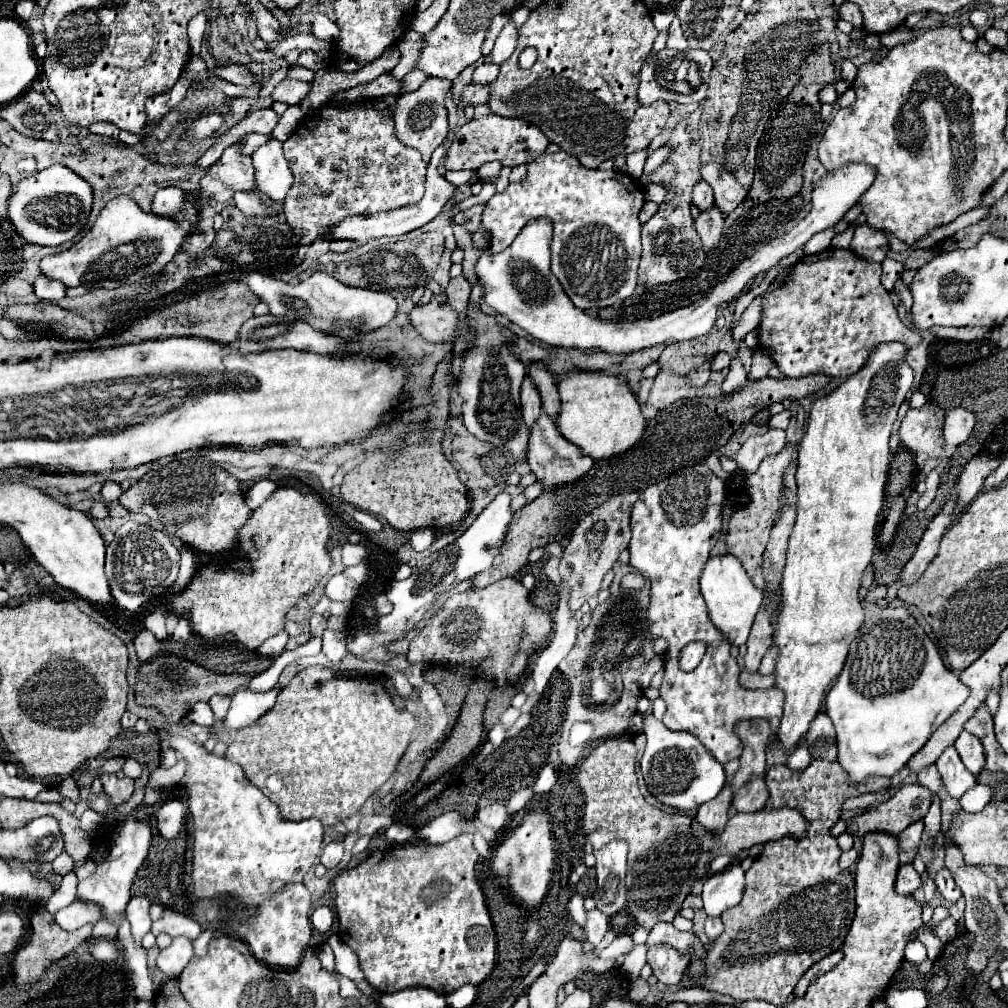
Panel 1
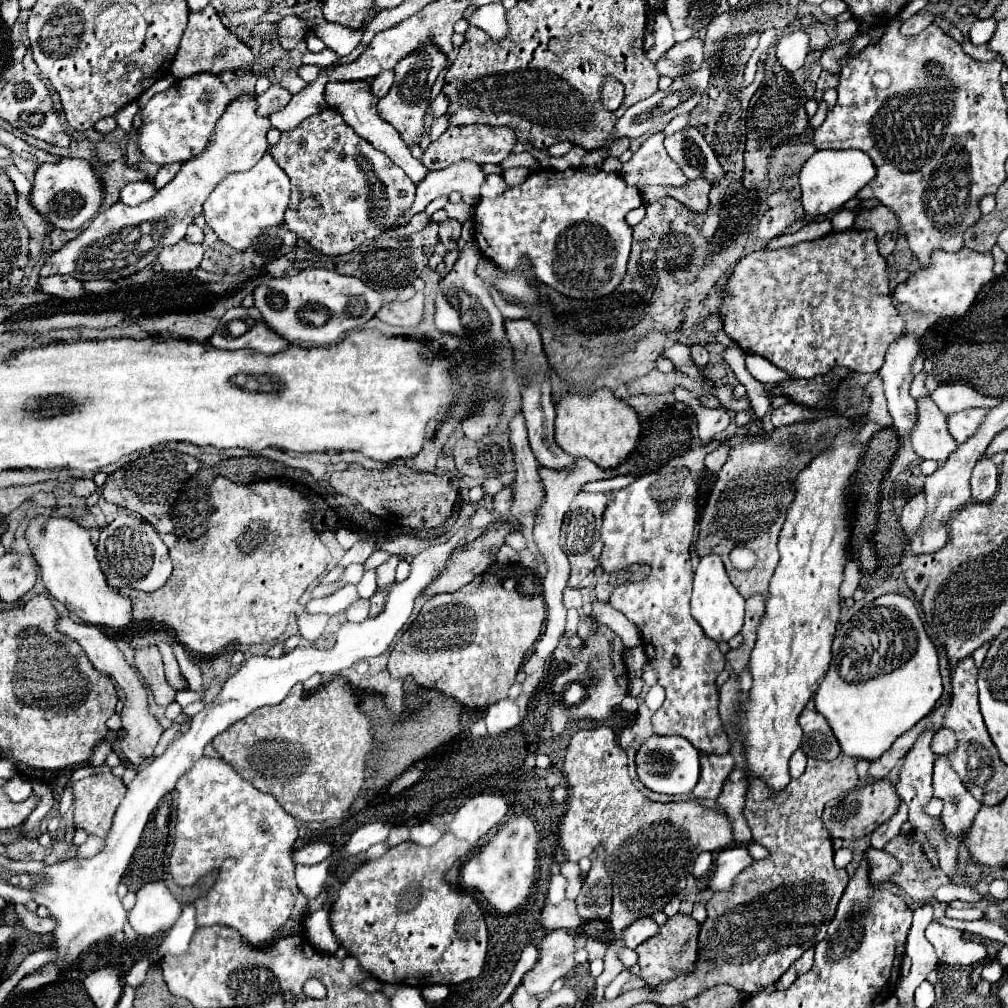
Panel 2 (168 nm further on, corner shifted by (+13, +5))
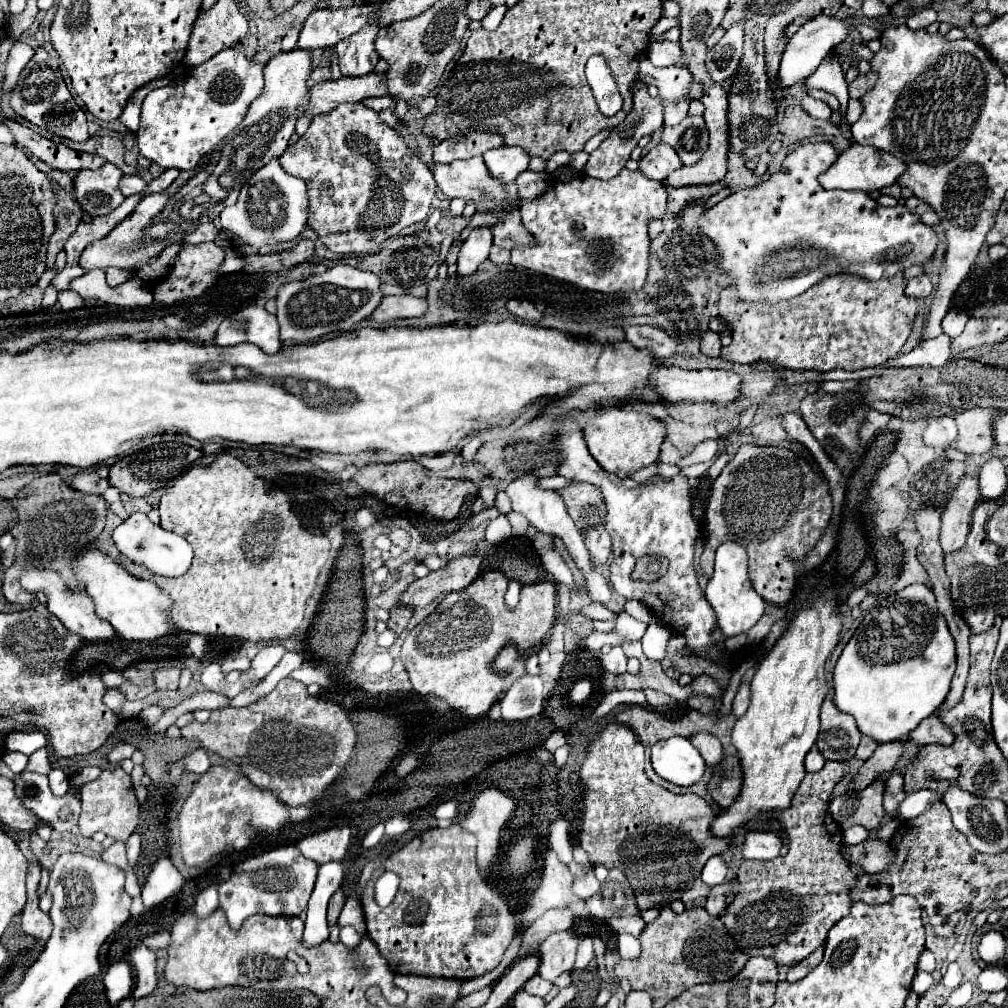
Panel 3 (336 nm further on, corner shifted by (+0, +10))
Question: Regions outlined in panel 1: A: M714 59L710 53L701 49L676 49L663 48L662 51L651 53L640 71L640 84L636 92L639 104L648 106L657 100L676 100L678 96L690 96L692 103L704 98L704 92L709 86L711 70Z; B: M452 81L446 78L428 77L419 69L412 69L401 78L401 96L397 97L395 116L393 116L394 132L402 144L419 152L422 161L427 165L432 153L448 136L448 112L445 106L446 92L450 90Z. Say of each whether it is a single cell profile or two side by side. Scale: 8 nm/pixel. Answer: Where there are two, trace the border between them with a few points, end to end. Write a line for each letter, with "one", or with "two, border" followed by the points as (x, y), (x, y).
A: one
B: two, border (429, 78), (413, 91), (403, 93)

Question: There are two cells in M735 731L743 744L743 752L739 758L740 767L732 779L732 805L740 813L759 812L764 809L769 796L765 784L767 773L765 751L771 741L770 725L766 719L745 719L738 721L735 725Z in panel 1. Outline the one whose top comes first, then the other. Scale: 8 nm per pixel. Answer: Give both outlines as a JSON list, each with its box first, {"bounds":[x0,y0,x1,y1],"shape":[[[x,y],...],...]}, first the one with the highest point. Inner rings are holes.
[{"bounds":[732,719,771,793],"shape":[[[766,719],[738,721],[735,731],[743,744],[743,752],[739,758],[740,767],[732,779],[733,793],[751,776],[765,777],[767,773],[765,751],[771,741],[771,729]]]},{"bounds":[732,776,768,813],"shape":[[[751,776],[733,793],[732,805],[740,813],[754,813],[764,809],[768,800],[765,777]]]}]

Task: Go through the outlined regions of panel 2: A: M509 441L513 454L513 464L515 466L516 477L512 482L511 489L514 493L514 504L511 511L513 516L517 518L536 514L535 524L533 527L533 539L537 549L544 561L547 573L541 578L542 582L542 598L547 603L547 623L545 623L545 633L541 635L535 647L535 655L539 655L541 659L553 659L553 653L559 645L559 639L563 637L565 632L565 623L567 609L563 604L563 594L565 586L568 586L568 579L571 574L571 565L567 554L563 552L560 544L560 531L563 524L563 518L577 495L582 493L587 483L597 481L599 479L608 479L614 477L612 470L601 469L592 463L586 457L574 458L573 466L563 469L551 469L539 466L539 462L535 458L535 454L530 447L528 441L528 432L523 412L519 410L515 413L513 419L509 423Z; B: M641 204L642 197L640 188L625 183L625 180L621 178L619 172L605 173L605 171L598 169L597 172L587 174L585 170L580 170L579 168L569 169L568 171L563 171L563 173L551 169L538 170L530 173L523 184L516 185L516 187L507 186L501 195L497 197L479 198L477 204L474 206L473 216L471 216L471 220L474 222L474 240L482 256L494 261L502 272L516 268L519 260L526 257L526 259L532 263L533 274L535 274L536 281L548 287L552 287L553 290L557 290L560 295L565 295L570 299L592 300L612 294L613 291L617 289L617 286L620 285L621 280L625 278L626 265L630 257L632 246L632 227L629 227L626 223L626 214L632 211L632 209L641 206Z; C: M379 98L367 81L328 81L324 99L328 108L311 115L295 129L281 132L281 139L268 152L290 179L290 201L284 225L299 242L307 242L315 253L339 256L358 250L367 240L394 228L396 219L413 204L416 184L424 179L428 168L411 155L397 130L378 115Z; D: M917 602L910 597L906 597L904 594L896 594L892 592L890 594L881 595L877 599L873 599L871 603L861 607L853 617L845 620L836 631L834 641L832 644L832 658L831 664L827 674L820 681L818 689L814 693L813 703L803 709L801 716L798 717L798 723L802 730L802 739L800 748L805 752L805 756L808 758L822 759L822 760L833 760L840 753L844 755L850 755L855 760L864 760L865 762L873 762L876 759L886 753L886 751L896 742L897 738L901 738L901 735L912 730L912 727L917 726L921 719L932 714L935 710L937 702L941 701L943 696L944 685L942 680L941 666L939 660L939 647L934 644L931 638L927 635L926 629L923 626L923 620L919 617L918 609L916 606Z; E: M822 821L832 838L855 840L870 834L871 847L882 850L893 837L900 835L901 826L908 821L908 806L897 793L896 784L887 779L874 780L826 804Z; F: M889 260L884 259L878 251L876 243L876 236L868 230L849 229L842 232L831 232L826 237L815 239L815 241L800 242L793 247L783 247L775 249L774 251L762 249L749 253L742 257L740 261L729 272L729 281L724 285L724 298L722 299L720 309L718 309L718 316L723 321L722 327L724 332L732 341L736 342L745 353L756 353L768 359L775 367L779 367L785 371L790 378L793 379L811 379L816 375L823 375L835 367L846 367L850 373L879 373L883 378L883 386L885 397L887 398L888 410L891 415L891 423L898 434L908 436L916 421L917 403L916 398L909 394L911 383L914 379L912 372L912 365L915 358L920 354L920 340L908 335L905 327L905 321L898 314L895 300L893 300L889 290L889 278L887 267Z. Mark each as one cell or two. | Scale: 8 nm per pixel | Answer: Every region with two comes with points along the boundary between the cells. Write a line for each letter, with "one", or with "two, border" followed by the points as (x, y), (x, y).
A: two, border (539, 466), (537, 468), (537, 477), (541, 483), (542, 493), (536, 513)
B: one
C: two, border (328, 108), (335, 108), (361, 137), (384, 152), (416, 183)
D: two, border (813, 703), (813, 707), (826, 720), (832, 730), (841, 752)
E: two, border (901, 801), (891, 817), (880, 824), (871, 834)
F: two, border (906, 332), (886, 350), (883, 362), (877, 371)

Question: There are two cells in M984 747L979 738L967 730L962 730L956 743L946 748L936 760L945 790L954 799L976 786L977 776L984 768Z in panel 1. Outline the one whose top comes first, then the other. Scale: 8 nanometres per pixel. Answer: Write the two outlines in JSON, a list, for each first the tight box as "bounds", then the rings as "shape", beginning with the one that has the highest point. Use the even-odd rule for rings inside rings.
[{"bounds":[953,729,985,777],"shape":[[[963,729],[953,745],[964,766],[968,768],[969,772],[972,772],[974,777],[977,777],[985,764],[984,747],[979,738]]]},{"bounds":[936,745,977,799],"shape":[[[954,745],[942,752],[936,760],[936,767],[946,787],[945,790],[954,799],[960,799],[966,791],[976,786],[977,777],[974,777],[972,772],[964,766]]]}]

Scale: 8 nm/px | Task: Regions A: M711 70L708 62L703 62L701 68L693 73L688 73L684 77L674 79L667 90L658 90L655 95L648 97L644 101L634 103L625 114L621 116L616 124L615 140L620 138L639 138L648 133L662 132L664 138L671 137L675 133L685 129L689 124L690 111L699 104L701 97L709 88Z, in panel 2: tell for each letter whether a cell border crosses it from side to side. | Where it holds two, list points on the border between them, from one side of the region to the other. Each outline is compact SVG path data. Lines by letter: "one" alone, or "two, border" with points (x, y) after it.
A: two, border (689, 114), (685, 112), (675, 116), (661, 131)

